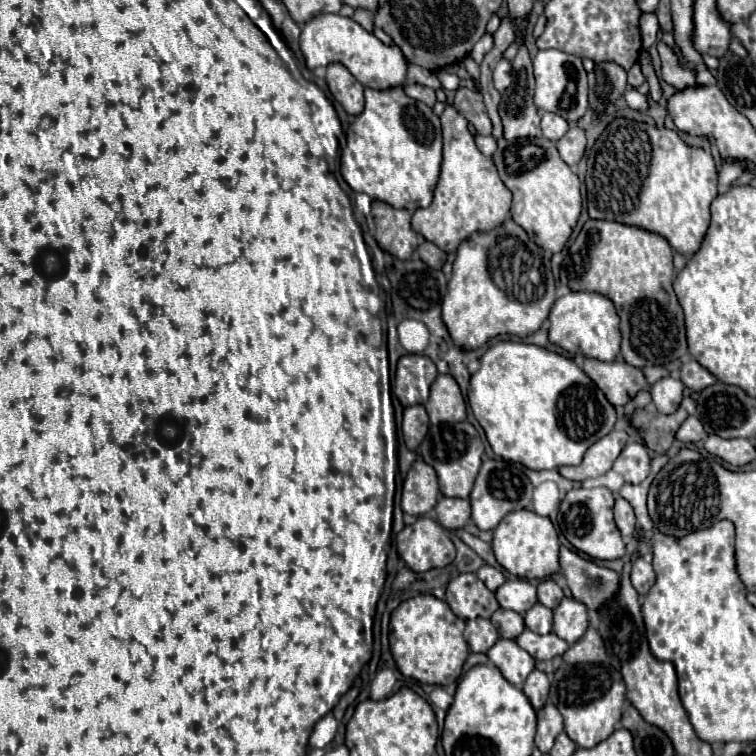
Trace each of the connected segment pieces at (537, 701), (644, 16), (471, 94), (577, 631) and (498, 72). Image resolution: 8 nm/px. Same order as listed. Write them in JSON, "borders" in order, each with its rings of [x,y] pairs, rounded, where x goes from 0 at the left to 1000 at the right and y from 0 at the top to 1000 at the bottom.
{"borders":[[[[708,885],[708,888],[697,896],[694,909],[692,909],[692,917],[694,917],[697,925],[702,927],[705,938],[713,940],[713,938],[721,933],[724,922],[726,922],[726,898],[724,898],[724,893]]],[[[848,17],[845,30],[848,30],[848,46],[851,46],[851,65],[858,65],[866,57],[869,41],[872,41],[869,17]]],[[[607,115],[599,142],[628,165],[634,179],[649,179],[649,157],[644,152],[644,144],[639,139],[639,128],[631,118],[618,118],[618,115]]],[[[745,792],[742,800],[734,806],[734,819],[731,819],[731,837],[747,845],[753,853],[766,848],[771,837],[779,829],[779,813],[771,798],[761,792]]],[[[663,78],[652,94],[652,112],[660,123],[665,123],[676,110],[676,83]]]]}

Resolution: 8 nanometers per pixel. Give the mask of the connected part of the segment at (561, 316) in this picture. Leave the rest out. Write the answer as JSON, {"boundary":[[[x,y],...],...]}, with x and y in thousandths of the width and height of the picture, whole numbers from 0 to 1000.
{"boundary":[[[755,385],[734,398],[726,414],[726,451],[753,464],[755,470],[774,470],[776,475],[811,478],[819,470],[819,419],[811,401],[792,390],[776,385]]]}

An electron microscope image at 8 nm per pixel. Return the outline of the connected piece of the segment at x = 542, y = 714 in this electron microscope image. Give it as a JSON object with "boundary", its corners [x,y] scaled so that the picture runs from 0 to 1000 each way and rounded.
{"boundary":[[[724,930],[710,943],[710,975],[708,975],[708,983],[710,983],[713,993],[726,996],[731,983],[734,983],[734,975],[742,967],[745,967],[745,948],[729,930]]]}

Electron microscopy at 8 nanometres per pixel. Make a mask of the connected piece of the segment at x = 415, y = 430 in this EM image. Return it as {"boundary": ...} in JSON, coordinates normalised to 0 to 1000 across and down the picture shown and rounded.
{"boundary":[[[560,536],[538,538],[533,546],[533,578],[538,594],[549,597],[560,583],[560,578],[565,575],[565,567],[567,567],[567,552],[562,546],[562,538]]]}

